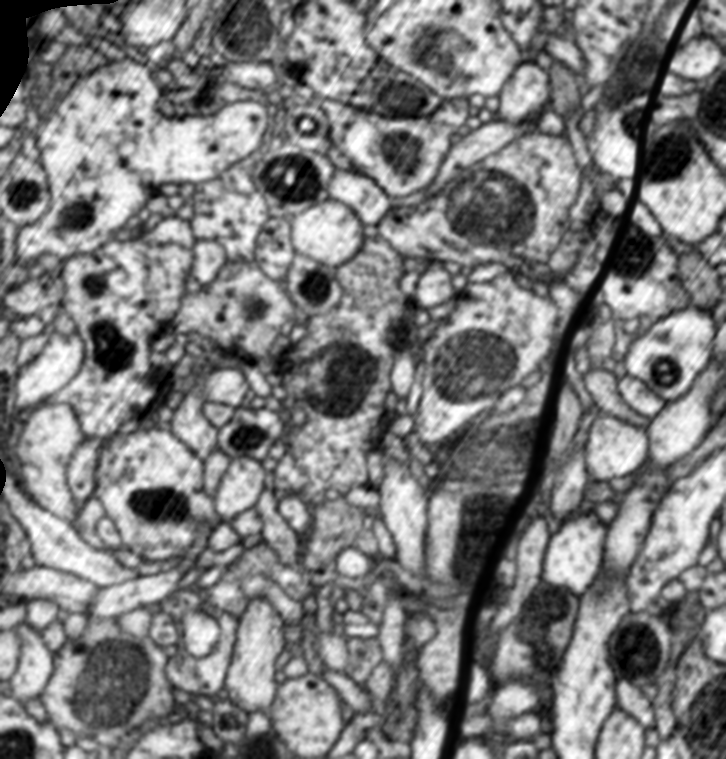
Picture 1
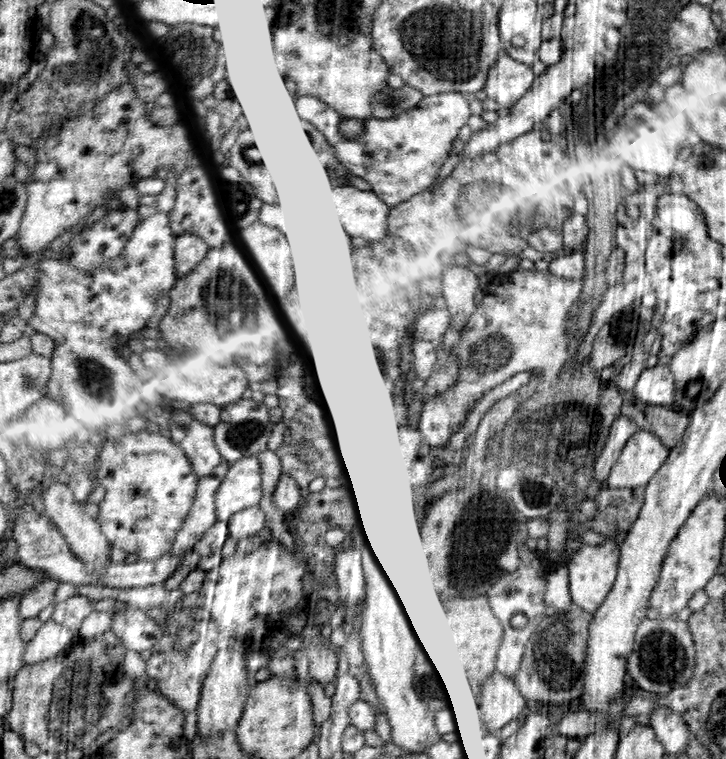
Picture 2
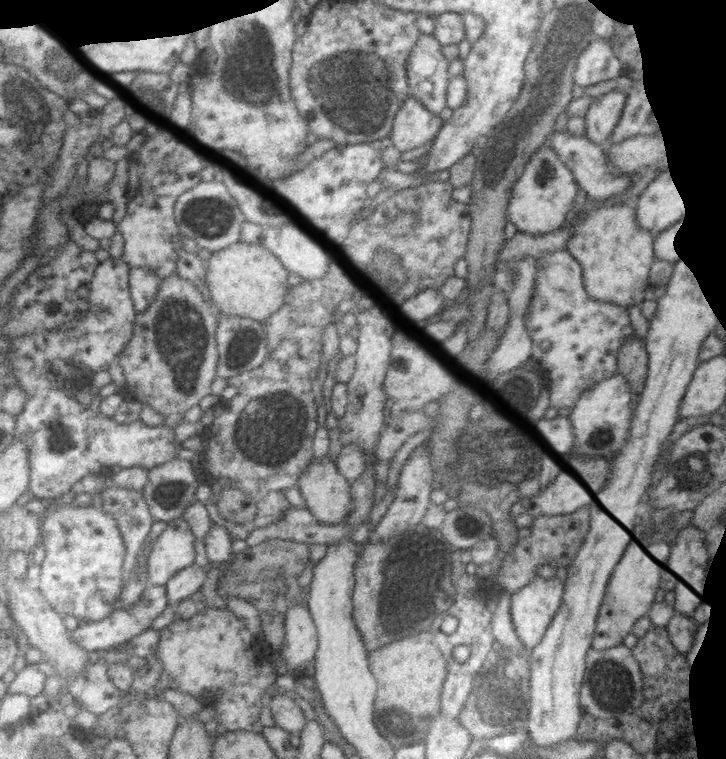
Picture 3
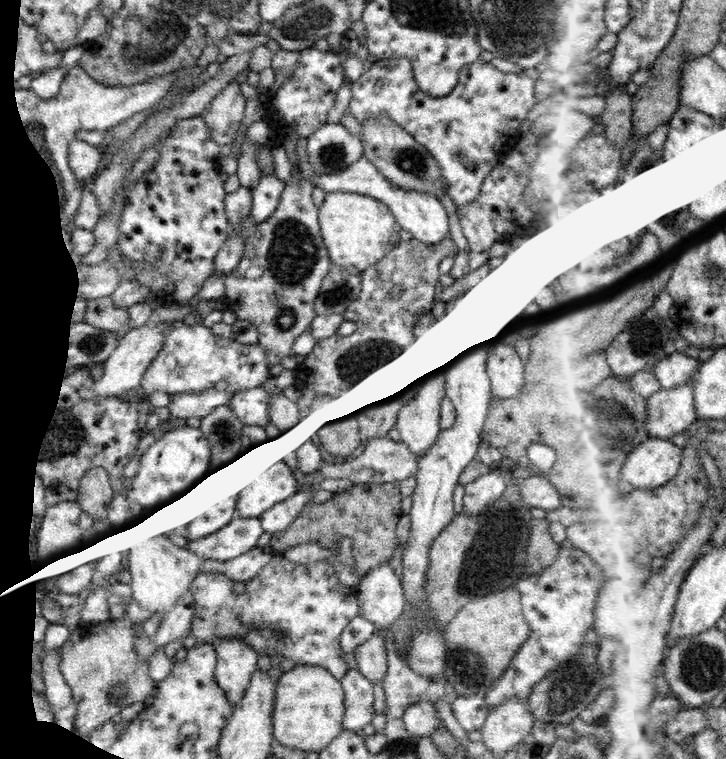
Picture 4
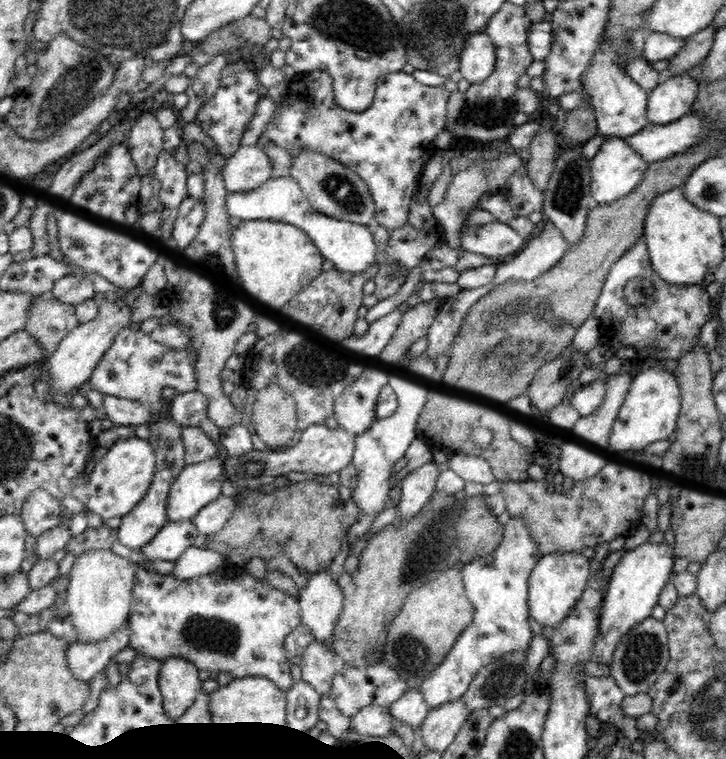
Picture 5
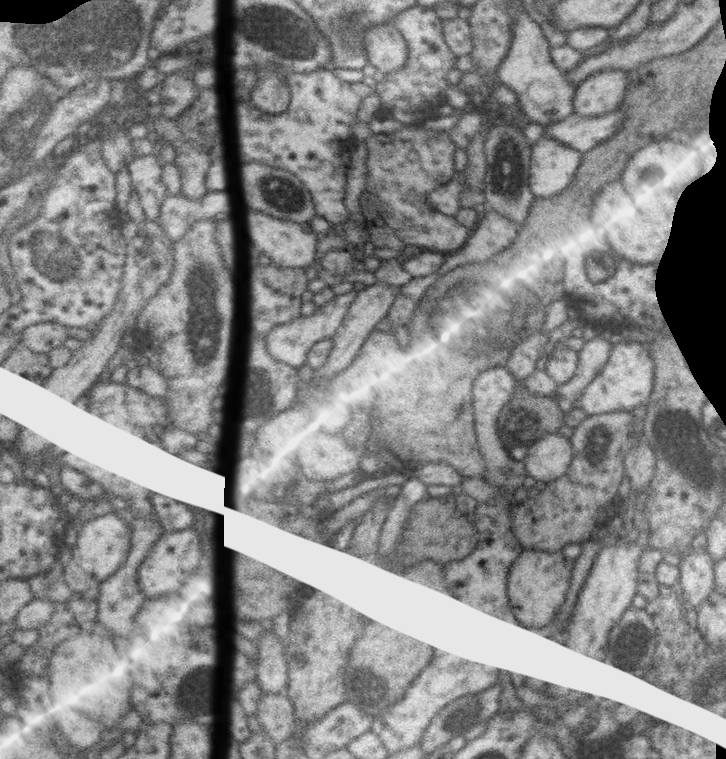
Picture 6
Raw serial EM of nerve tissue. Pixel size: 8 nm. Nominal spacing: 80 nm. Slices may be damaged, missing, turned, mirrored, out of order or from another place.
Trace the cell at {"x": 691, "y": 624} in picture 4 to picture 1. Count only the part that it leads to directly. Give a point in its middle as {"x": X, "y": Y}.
{"x": 678, "y": 529}

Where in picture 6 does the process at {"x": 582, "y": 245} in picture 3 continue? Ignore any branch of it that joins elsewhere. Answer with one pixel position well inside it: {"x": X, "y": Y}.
{"x": 642, "y": 223}

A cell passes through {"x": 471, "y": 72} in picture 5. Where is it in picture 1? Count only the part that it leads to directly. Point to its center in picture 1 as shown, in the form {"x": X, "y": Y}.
{"x": 523, "y": 97}

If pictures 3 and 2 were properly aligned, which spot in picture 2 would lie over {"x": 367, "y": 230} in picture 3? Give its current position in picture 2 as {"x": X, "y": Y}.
{"x": 465, "y": 172}

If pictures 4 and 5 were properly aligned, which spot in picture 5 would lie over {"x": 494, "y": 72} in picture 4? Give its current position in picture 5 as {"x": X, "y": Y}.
{"x": 414, "y": 85}

